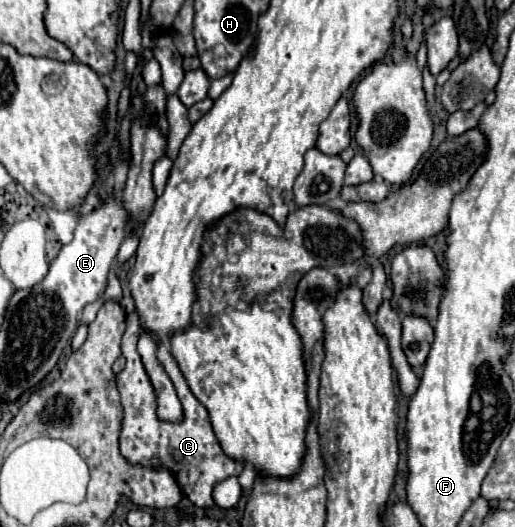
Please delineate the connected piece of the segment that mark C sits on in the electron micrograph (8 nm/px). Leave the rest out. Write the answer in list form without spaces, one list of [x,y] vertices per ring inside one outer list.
[[[134,311],[127,317],[126,330],[121,342],[122,355],[126,357],[126,367],[118,375],[118,391],[120,391],[120,399],[122,399],[122,407],[124,407],[120,451],[134,465],[140,463],[140,465],[150,465],[150,467],[166,467],[180,483],[184,495],[194,505],[212,507],[214,501],[210,495],[212,495],[214,483],[224,481],[232,475],[240,475],[244,465],[230,459],[228,455],[224,455],[224,451],[212,431],[212,425],[210,425],[204,405],[192,395],[182,371],[178,369],[178,363],[174,361],[174,357],[170,357],[170,351],[166,345],[158,347],[158,361],[162,361],[166,373],[174,381],[176,393],[184,407],[184,421],[180,421],[178,425],[158,421],[158,417],[154,413],[154,389],[150,385],[150,379],[146,377],[144,365],[136,351],[140,333],[142,333],[142,327],[140,327],[138,314]]]

